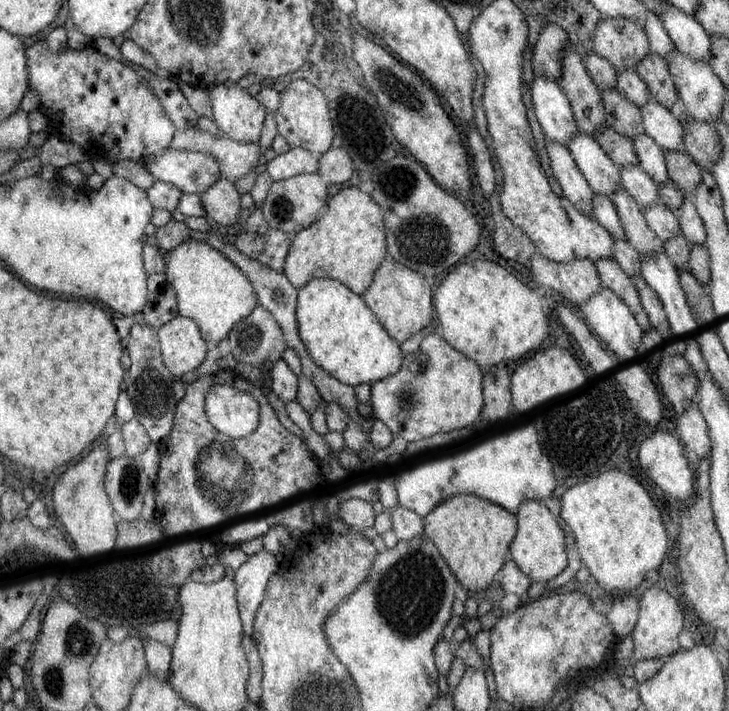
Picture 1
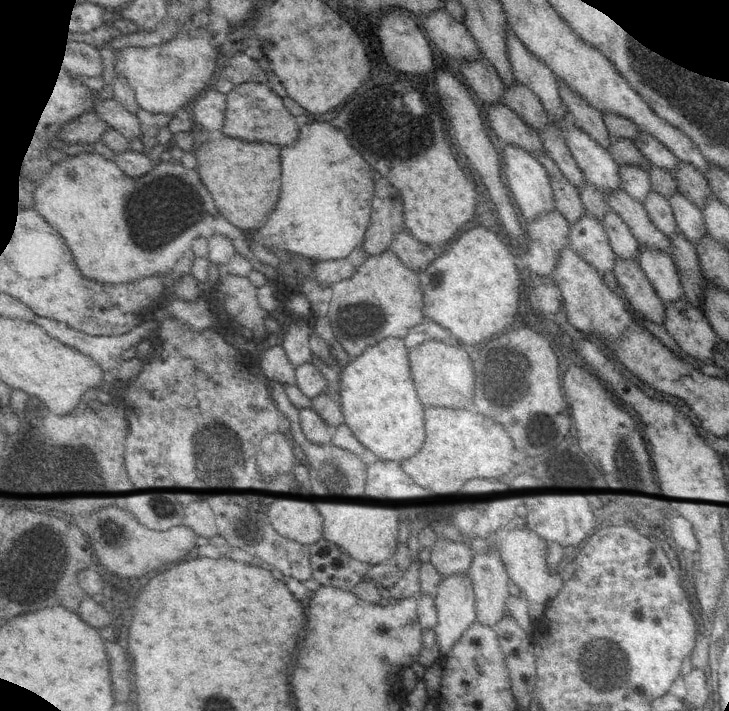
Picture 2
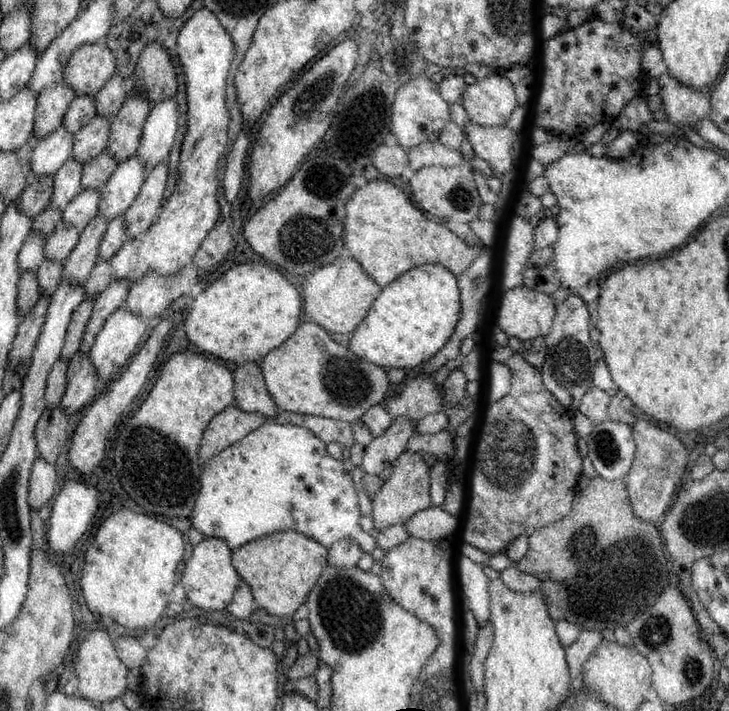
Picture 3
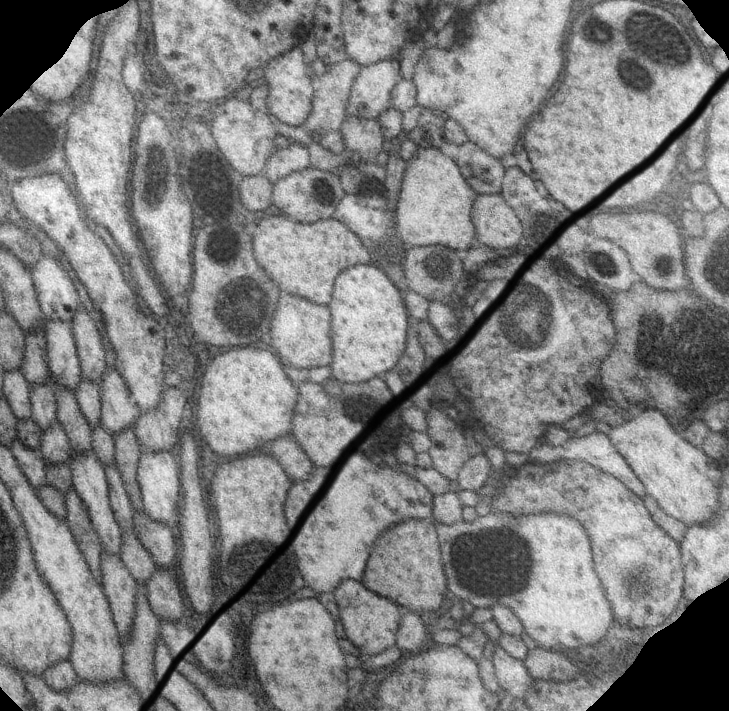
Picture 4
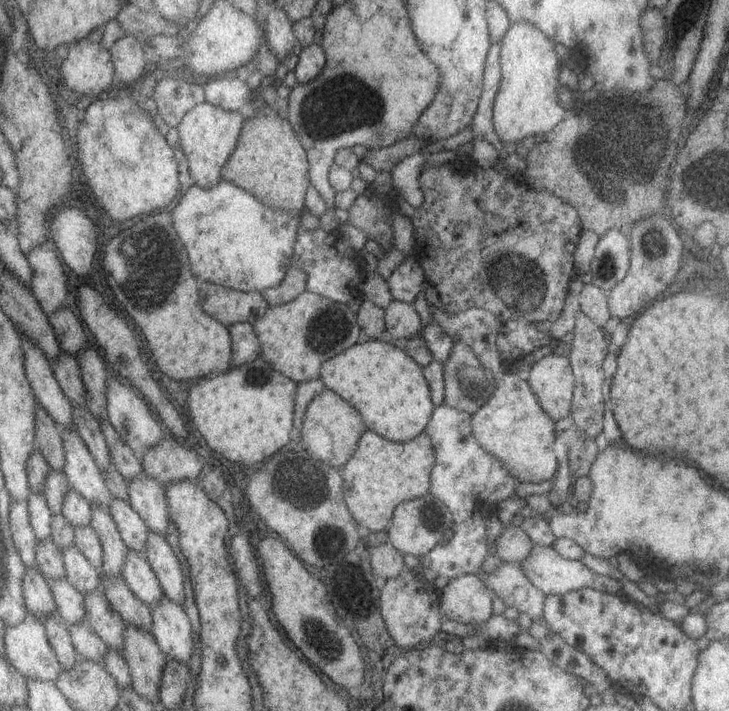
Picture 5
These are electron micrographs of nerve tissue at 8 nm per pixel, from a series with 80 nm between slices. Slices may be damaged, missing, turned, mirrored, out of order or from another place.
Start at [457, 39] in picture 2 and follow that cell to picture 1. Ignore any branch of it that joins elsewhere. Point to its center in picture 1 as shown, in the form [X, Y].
[694, 432]

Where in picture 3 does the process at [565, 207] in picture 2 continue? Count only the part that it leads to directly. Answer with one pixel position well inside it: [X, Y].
[112, 297]

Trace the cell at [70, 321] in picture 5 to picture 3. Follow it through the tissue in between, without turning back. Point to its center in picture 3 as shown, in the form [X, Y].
[51, 430]

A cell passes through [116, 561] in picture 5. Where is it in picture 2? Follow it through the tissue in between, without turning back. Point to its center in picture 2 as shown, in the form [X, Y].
[632, 210]

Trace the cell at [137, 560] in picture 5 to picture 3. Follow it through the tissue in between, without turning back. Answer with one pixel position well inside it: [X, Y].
[120, 192]

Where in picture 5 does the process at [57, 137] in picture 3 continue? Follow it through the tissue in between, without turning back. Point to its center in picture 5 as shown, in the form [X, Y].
[70, 608]

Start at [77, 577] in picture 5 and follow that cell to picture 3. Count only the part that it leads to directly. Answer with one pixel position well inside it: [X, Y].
[66, 185]

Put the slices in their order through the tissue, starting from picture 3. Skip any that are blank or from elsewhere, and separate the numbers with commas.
3, 1, 4, 2, 5

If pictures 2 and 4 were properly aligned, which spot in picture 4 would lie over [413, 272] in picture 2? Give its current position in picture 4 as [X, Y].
[296, 433]

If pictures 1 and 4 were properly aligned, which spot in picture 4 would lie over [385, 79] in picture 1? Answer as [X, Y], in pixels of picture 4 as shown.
[158, 165]

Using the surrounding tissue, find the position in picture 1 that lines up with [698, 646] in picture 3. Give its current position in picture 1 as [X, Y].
[39, 653]

